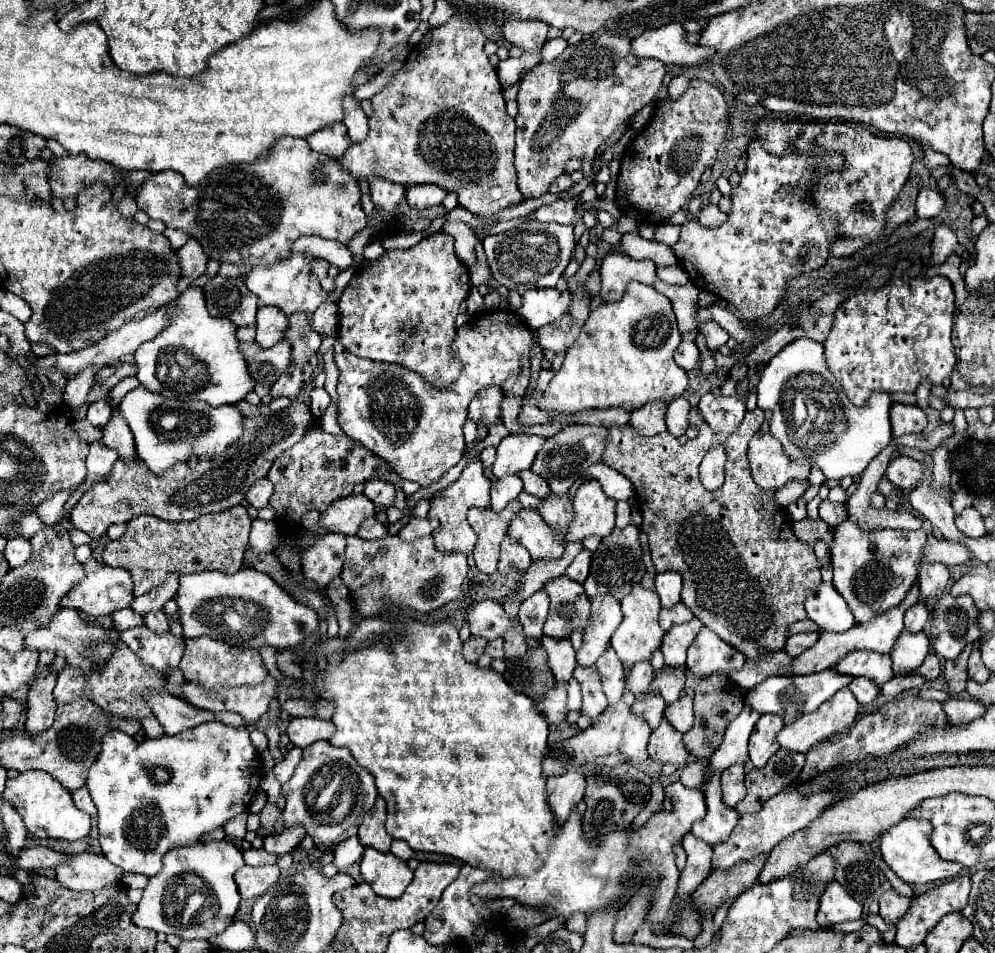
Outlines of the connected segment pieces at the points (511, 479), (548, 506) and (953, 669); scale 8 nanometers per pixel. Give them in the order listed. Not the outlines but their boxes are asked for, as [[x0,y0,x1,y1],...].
[[490,474,522,512],[538,496,574,532],[944,644,976,694]]

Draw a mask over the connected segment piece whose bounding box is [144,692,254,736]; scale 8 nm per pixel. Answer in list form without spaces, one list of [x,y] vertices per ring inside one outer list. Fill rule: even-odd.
[[[144,692],[146,702],[150,708],[154,708],[154,716],[164,726],[166,734],[174,736],[182,730],[194,728],[204,722],[222,722],[234,728],[250,728],[254,722],[248,722],[240,714],[234,712],[210,712],[210,710],[198,710],[192,704],[186,704],[182,698],[176,698],[168,692]]]

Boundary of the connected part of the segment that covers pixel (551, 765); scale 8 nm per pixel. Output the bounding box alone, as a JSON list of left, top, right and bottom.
[542,700,650,778]

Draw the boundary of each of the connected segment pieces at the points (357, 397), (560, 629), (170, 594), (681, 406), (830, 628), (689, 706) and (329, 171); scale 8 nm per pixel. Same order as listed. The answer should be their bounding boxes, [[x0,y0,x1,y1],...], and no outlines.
[[334,310,534,488],[544,576,590,638],[130,572,180,616],[666,398,692,438],[804,582,856,632],[666,696,694,732],[136,136,366,264]]

